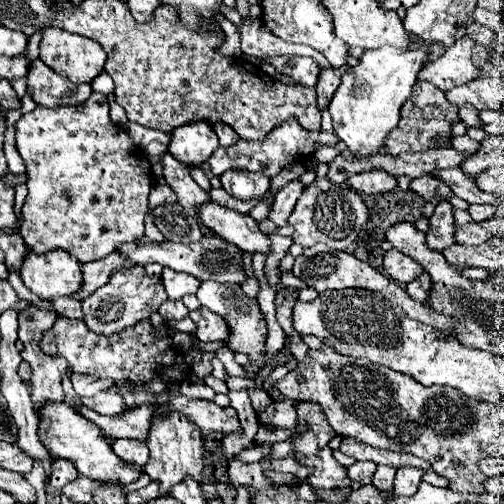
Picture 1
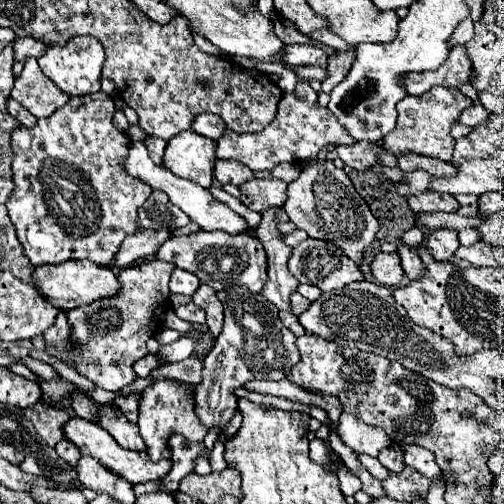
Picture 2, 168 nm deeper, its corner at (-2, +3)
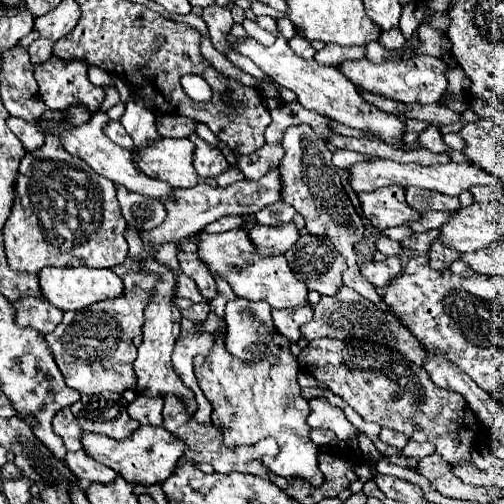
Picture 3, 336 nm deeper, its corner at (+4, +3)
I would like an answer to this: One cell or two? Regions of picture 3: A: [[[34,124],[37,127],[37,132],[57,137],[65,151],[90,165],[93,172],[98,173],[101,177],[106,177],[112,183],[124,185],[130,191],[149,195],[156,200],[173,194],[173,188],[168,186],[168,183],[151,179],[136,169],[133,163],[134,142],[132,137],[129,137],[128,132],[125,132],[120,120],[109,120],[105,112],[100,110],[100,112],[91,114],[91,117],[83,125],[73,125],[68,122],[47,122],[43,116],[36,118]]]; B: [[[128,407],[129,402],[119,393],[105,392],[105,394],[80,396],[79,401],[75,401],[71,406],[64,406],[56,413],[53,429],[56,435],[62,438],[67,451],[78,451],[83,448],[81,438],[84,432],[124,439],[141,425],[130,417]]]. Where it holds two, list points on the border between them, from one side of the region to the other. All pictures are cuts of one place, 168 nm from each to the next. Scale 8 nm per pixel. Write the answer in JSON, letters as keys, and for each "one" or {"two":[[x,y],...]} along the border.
{"A":{"two":[[109,120],[103,127],[103,132],[120,146],[132,150]]},"B":{"two":[[71,406],[71,413],[84,431]]}}

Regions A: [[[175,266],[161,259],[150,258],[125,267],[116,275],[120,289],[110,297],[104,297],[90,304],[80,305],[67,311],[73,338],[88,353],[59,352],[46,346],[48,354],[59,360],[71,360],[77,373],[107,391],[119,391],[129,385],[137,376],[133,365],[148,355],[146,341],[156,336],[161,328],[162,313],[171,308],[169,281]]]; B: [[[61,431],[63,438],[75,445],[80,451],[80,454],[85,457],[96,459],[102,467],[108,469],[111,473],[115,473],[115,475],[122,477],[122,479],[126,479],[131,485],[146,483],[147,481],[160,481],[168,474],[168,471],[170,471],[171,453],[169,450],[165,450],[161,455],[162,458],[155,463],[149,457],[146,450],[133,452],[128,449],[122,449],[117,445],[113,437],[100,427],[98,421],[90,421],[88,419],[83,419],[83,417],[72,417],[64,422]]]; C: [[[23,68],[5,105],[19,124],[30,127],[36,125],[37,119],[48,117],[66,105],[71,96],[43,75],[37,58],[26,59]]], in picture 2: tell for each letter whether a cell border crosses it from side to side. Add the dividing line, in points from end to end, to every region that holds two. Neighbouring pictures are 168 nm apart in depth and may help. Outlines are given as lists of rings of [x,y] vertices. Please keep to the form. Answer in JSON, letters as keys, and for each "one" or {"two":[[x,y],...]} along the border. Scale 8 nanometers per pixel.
{"A":"one","B":"one","C":{"two":[[11,97],[24,106],[37,118]]}}

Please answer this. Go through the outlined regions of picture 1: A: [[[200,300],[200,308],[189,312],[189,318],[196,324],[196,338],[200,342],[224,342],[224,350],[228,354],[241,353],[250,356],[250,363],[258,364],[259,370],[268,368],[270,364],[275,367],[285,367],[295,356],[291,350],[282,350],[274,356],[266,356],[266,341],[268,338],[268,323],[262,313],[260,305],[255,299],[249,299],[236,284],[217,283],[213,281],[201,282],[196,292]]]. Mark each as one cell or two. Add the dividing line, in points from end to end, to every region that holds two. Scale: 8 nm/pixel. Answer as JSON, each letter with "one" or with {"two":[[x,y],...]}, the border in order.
{"A":{"two":[[201,306],[204,305],[218,314],[227,325],[228,333],[224,342]]}}

